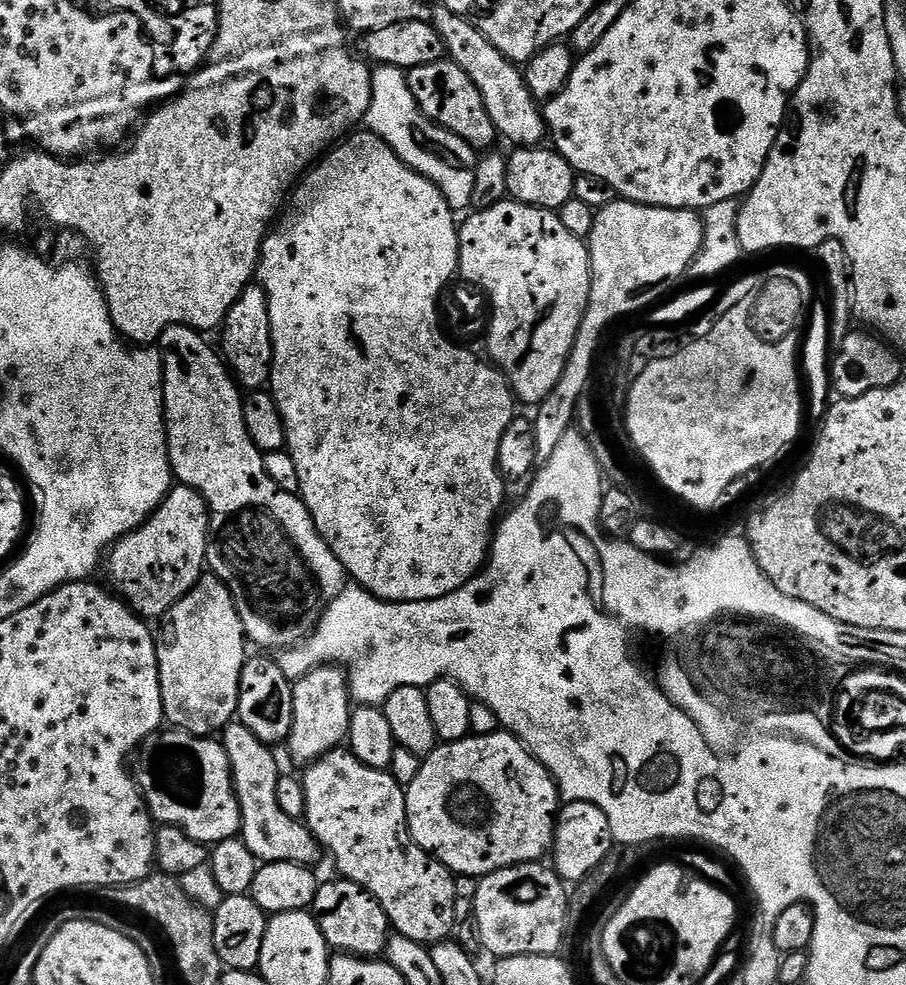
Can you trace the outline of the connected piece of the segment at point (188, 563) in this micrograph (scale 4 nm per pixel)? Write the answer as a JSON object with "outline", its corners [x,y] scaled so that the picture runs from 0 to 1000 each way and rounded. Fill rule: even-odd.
{"outline":[[[195,490],[193,493],[185,496],[185,505],[172,515],[172,519],[163,525],[162,532],[157,532],[155,535],[148,537],[146,540],[140,540],[134,548],[128,549],[123,556],[117,560],[117,577],[119,573],[119,585],[124,588],[123,596],[135,606],[138,613],[150,622],[151,625],[158,627],[160,630],[168,631],[173,627],[180,627],[191,615],[196,612],[200,607],[205,604],[211,597],[220,591],[221,586],[226,584],[227,570],[230,566],[230,512],[223,506],[223,502],[219,502],[219,497],[206,495],[204,491]]]}

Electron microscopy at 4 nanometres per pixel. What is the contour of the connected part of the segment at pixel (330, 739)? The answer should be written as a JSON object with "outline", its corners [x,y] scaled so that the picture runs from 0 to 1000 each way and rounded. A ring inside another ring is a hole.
{"outline":[[[375,676],[348,678],[322,694],[322,703],[323,737],[316,750],[316,758],[325,775],[339,778],[359,764],[374,760],[383,752],[386,726],[384,687]]]}

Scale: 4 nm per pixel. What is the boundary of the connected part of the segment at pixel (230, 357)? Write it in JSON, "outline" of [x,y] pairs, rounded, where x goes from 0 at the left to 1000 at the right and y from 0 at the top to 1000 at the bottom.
{"outline":[[[286,286],[273,288],[258,311],[254,311],[245,330],[246,337],[245,361],[262,391],[269,396],[290,395],[300,384],[300,336],[296,301]]]}

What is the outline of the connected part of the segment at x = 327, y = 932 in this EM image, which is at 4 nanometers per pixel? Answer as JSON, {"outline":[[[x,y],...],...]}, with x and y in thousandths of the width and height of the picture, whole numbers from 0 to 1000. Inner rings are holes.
{"outline":[[[370,891],[352,898],[344,913],[343,927],[351,936],[351,944],[360,952],[363,963],[375,969],[398,973],[415,973],[425,965],[430,948],[428,930],[419,917],[403,902],[389,893]]]}

